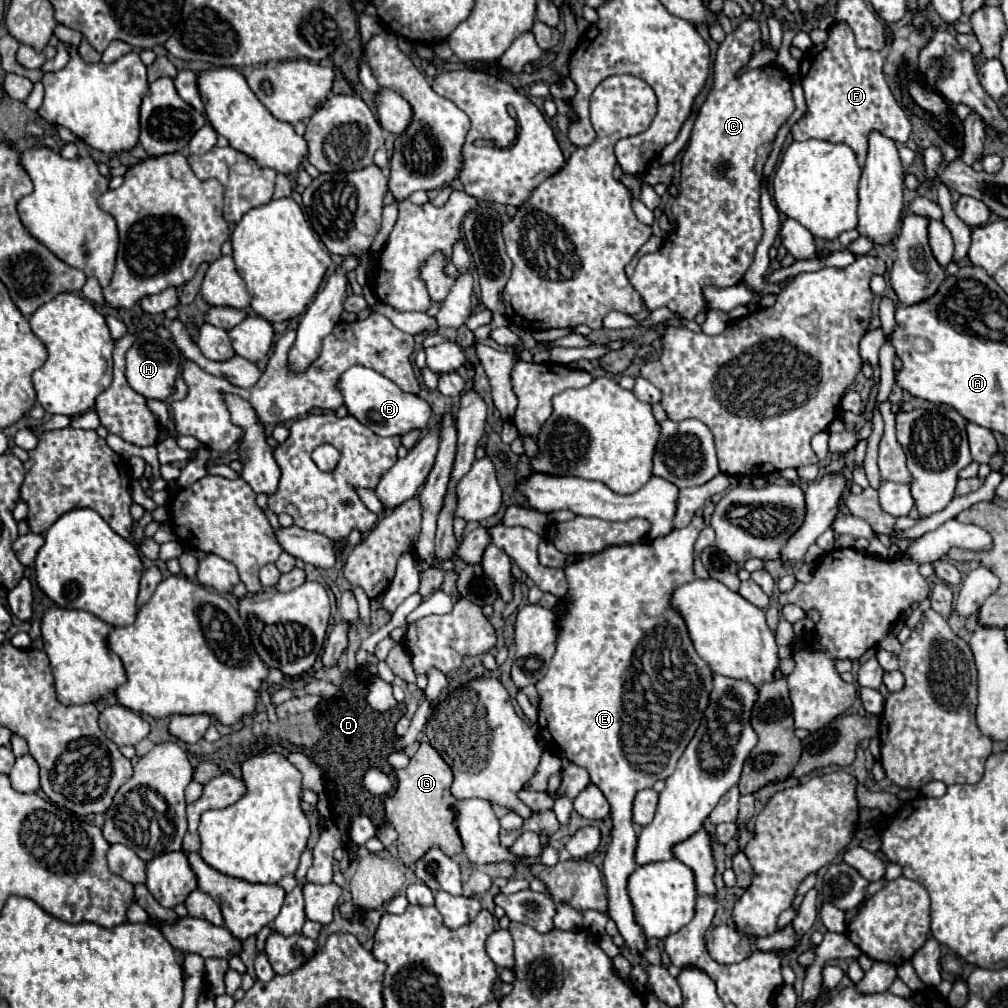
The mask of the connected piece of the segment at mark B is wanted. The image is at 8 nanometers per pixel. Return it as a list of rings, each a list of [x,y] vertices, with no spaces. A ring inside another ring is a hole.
[[[362,365],[350,367],[340,375],[336,387],[342,393],[348,415],[356,417],[362,425],[372,429],[376,435],[384,435],[384,437],[406,435],[412,429],[426,429],[428,425],[430,405],[412,393],[404,393],[400,387],[396,387],[396,383],[376,373],[374,369]]]

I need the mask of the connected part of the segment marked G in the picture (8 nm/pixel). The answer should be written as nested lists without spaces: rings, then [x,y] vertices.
[[[420,743],[418,751],[410,759],[406,769],[394,771],[398,779],[396,793],[386,799],[386,817],[398,831],[398,855],[404,865],[416,863],[428,849],[438,847],[448,857],[456,857],[462,853],[460,847],[460,835],[456,835],[456,825],[452,823],[452,809],[448,803],[452,803],[452,771],[444,763],[444,759],[438,755],[438,751],[428,743]]]

